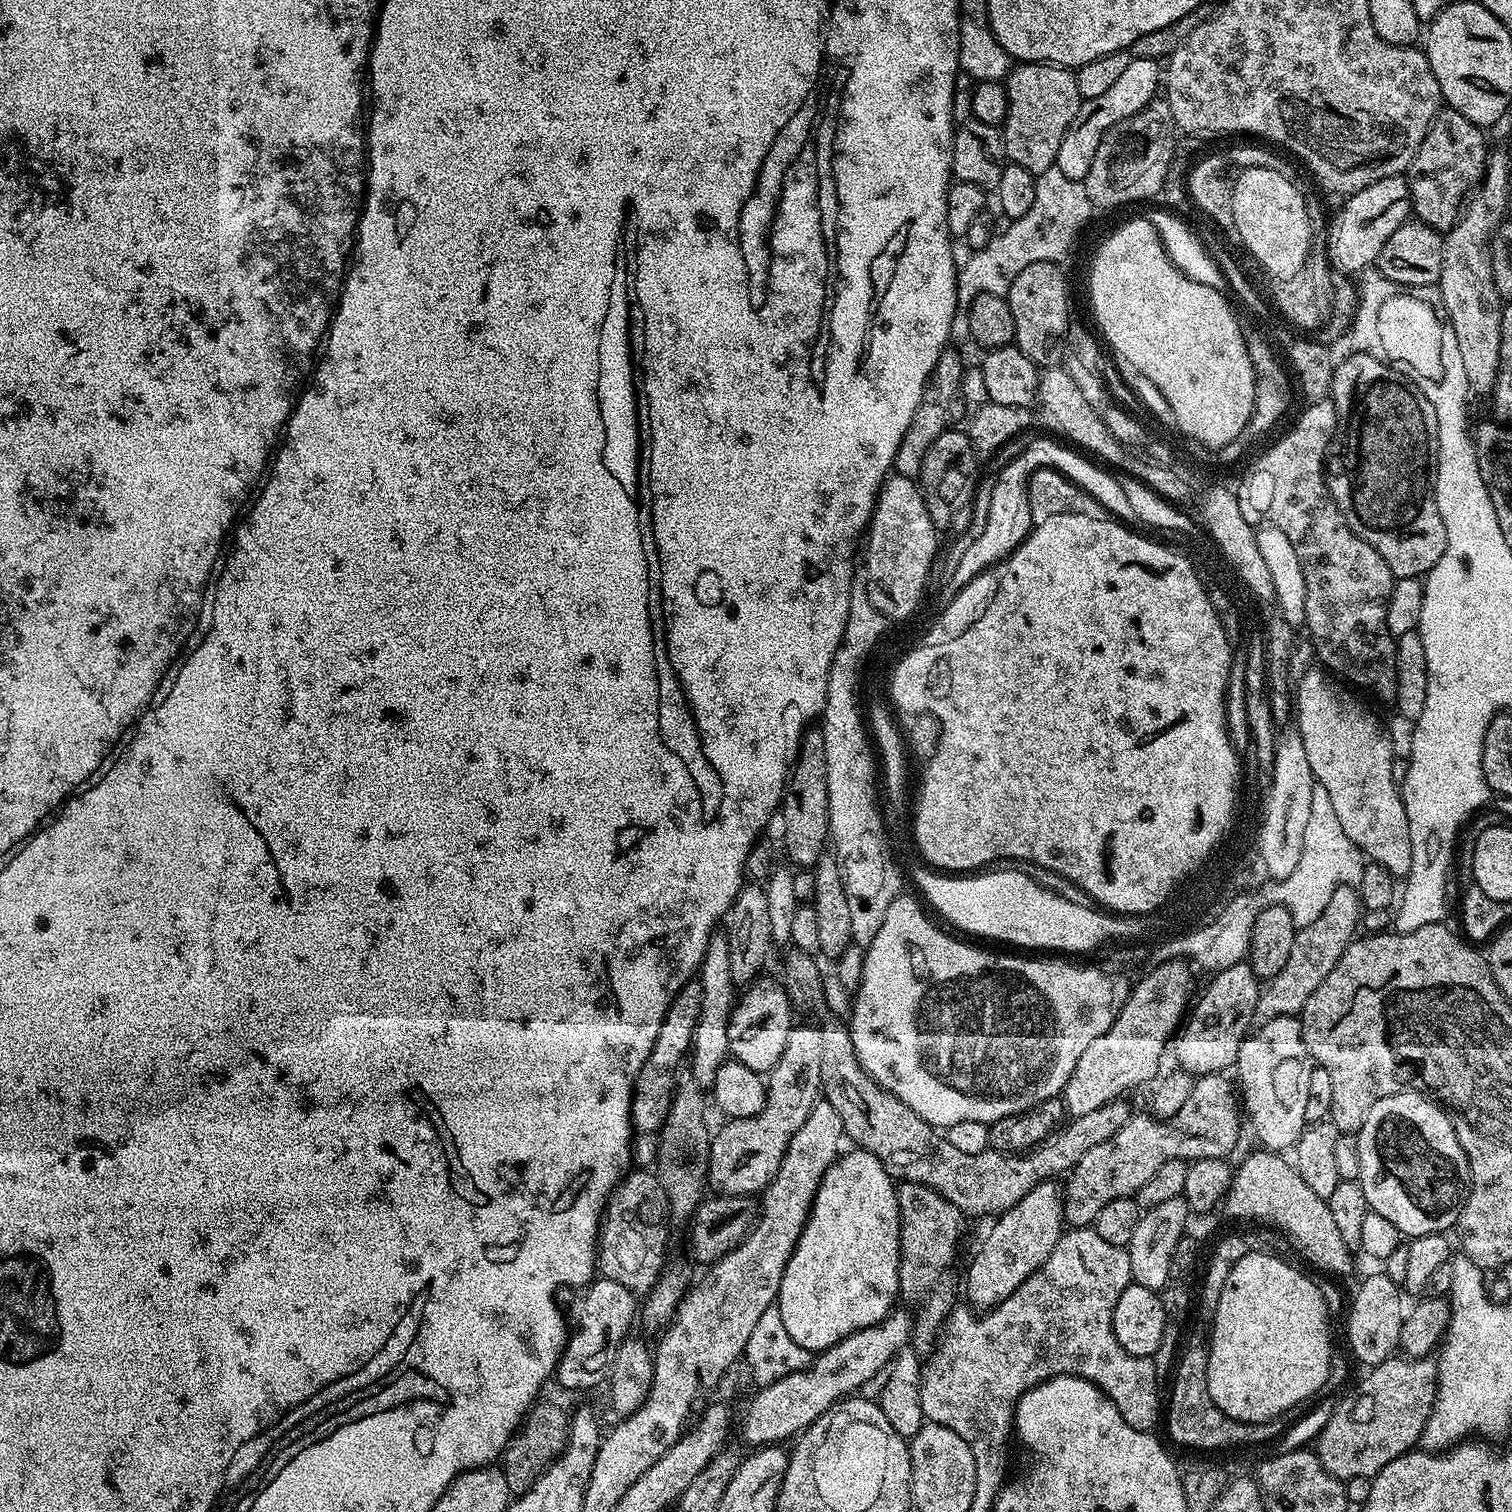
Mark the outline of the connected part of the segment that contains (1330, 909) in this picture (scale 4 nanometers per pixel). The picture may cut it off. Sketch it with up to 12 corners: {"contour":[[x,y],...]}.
{"contour":[[1334,890],[1297,927],[1256,1020],[1299,1017],[1361,924],[1359,891]]}

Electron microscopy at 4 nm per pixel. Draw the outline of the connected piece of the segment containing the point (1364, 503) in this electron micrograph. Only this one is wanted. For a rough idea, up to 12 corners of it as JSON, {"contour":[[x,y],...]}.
{"contour":[[1335,365],[1328,492],[1393,577],[1446,550],[1438,418],[1402,372]]}

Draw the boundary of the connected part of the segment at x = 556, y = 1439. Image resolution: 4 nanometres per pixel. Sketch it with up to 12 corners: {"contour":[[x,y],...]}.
{"contour":[[533,1404],[504,1448],[506,1486],[530,1490],[561,1456],[569,1413]]}

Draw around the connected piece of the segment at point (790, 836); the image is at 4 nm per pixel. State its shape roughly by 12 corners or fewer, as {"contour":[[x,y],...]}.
{"contour":[[824,733],[790,764],[784,848],[811,869],[830,840]]}

